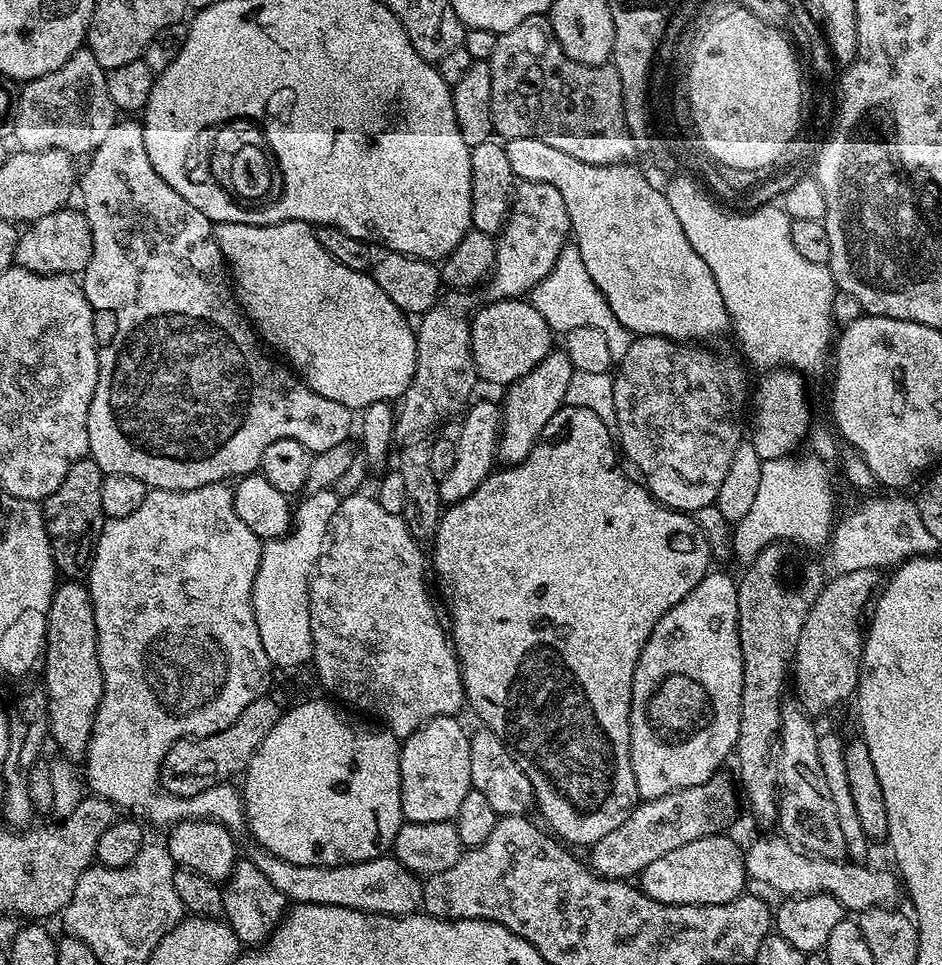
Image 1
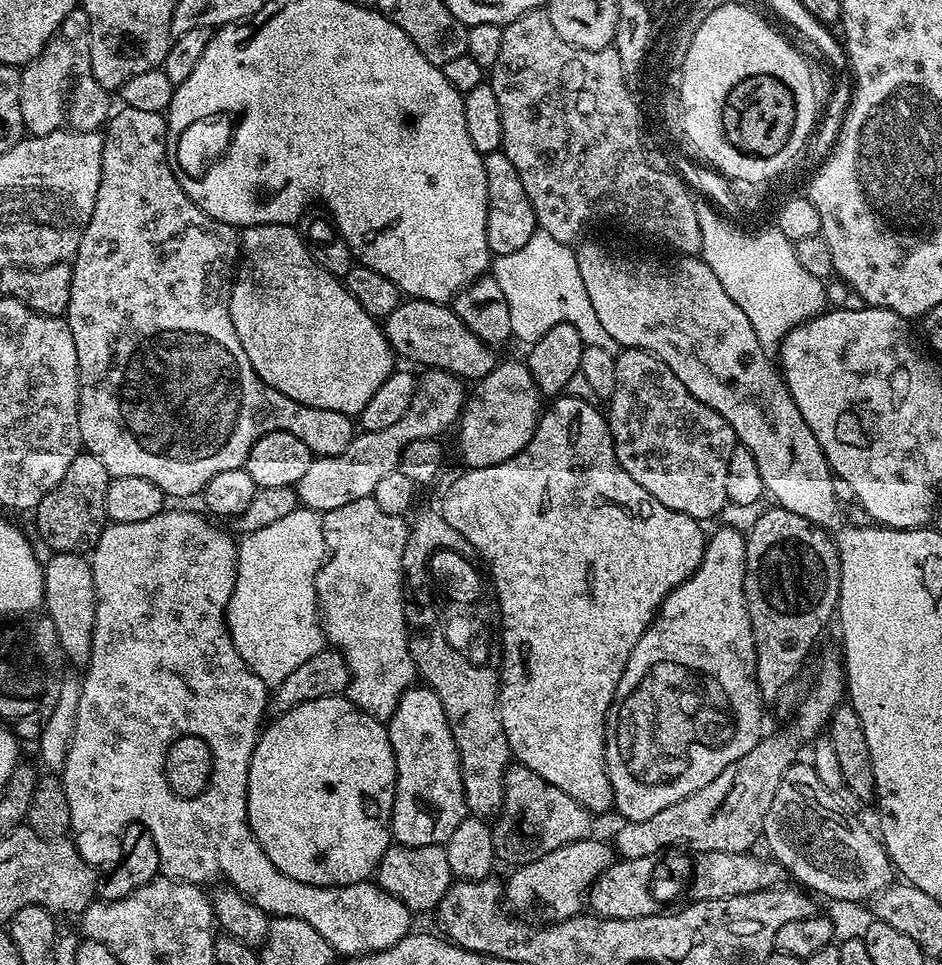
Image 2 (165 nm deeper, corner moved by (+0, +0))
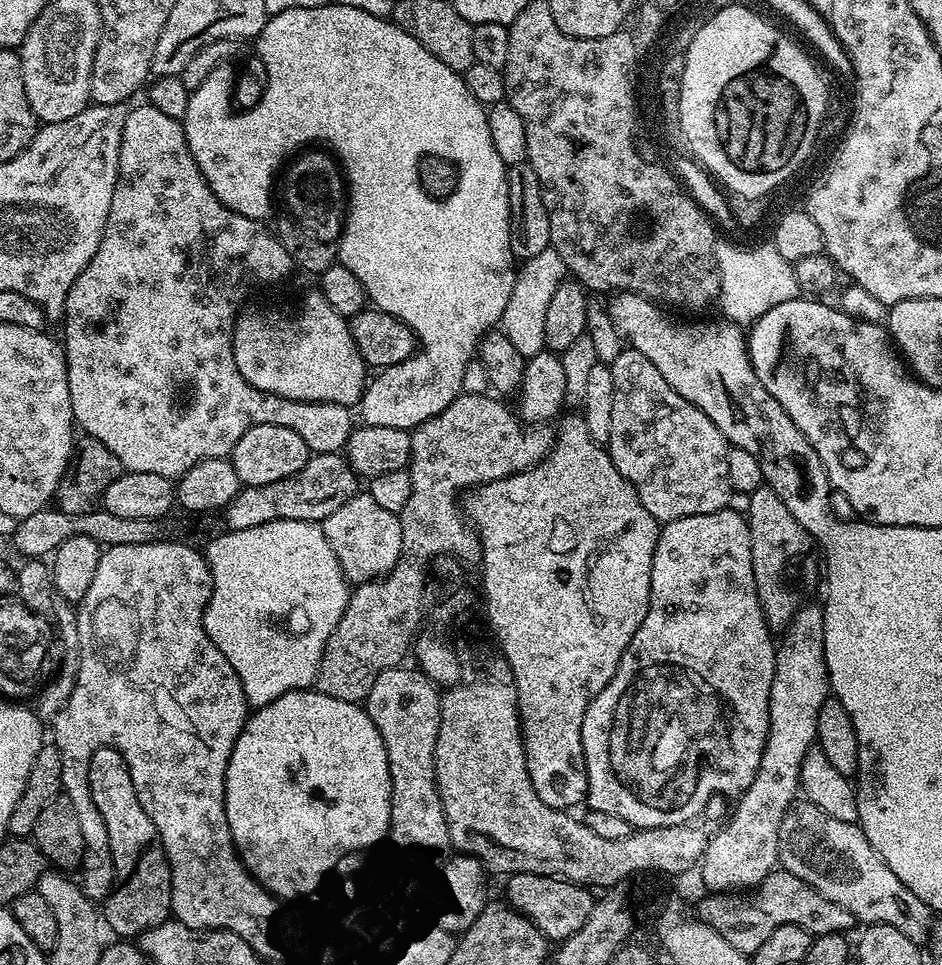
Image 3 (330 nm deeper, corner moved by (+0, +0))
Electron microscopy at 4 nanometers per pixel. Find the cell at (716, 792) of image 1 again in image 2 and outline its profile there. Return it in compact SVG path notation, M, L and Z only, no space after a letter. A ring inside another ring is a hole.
M597 838L570 842L558 850L550 850L550 854L542 854L529 864L519 865L516 872L506 880L506 900L509 905L520 908L528 900L528 892L537 896L552 911L553 921L569 920L581 911L582 903L588 895L593 882L614 863L614 848L611 843L603 844Z

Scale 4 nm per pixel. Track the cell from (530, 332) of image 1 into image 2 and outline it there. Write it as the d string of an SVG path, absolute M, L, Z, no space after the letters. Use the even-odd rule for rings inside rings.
M401 299L398 307L383 317L382 327L397 357L405 356L416 364L425 364L428 370L450 372L459 376L461 381L475 382L482 379L498 363L493 349L481 342L458 318L448 304L435 304L429 300ZM469 380L469 381L468 381Z

